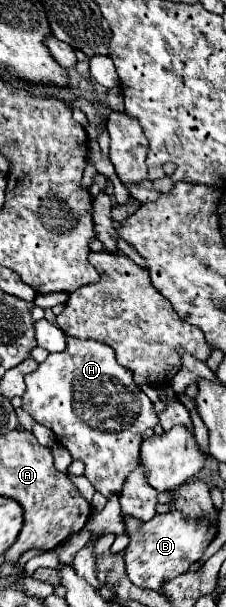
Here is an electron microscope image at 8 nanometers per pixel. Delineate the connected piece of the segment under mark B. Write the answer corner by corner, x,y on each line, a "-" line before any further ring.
171,509
169,513
155,515
149,521
137,521
133,517
125,519
127,535
131,539
125,553
125,569
127,577
133,585
143,589
155,589
161,591
161,581
169,581
189,569
191,563
199,561
203,551
207,549
209,541
209,529
201,523
189,523
181,513

